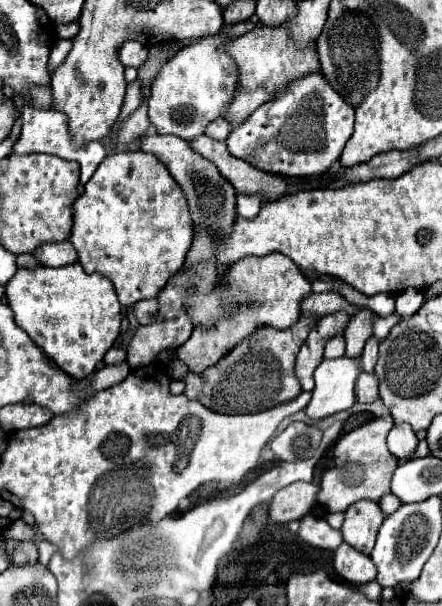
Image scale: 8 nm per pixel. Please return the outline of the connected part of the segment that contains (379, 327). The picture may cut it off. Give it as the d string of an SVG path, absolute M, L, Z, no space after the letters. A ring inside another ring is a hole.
M392 314L392 316L388 316L388 318L380 318L380 316L376 316L376 318L374 318L374 336L376 336L378 340L386 338L388 332L390 332L390 328L392 328L398 320L400 320L400 318L398 318L396 314Z

